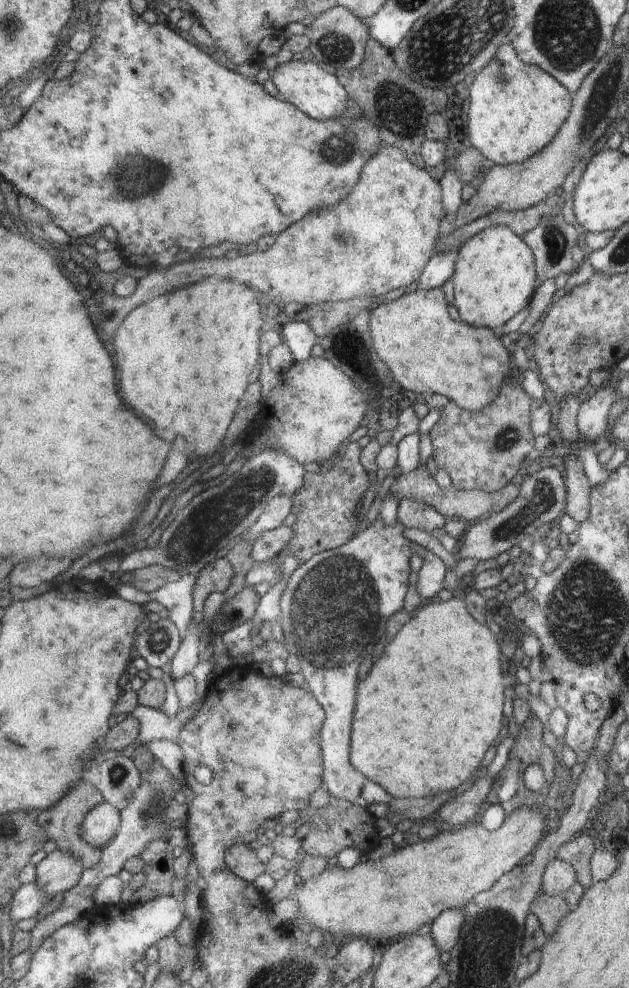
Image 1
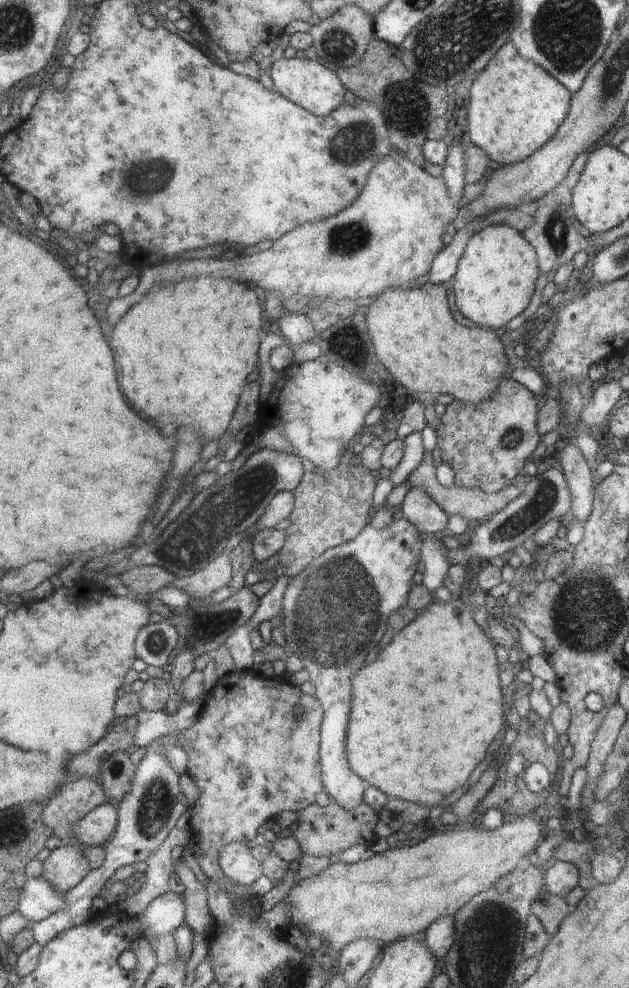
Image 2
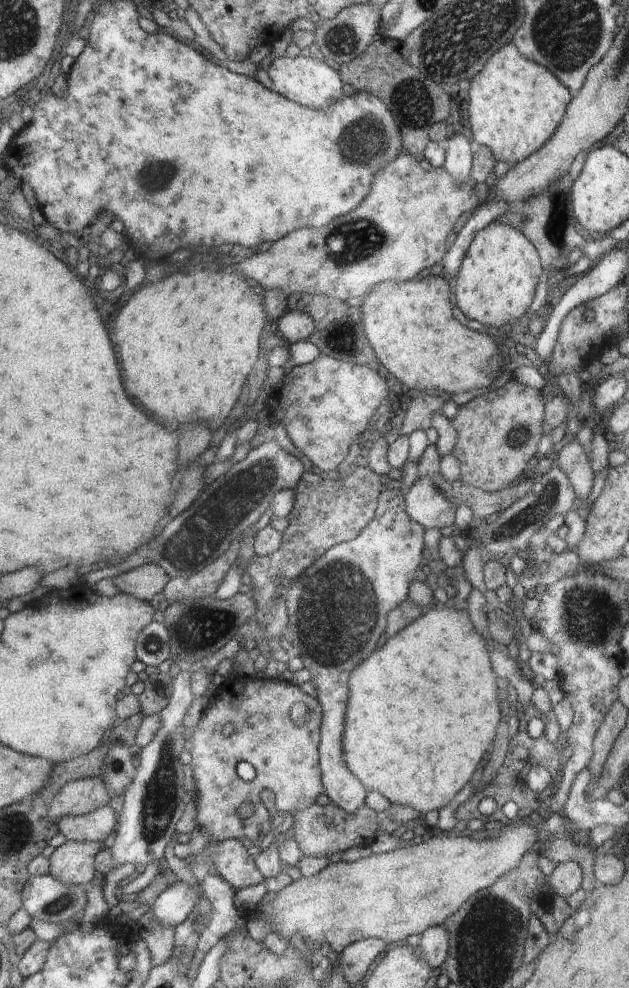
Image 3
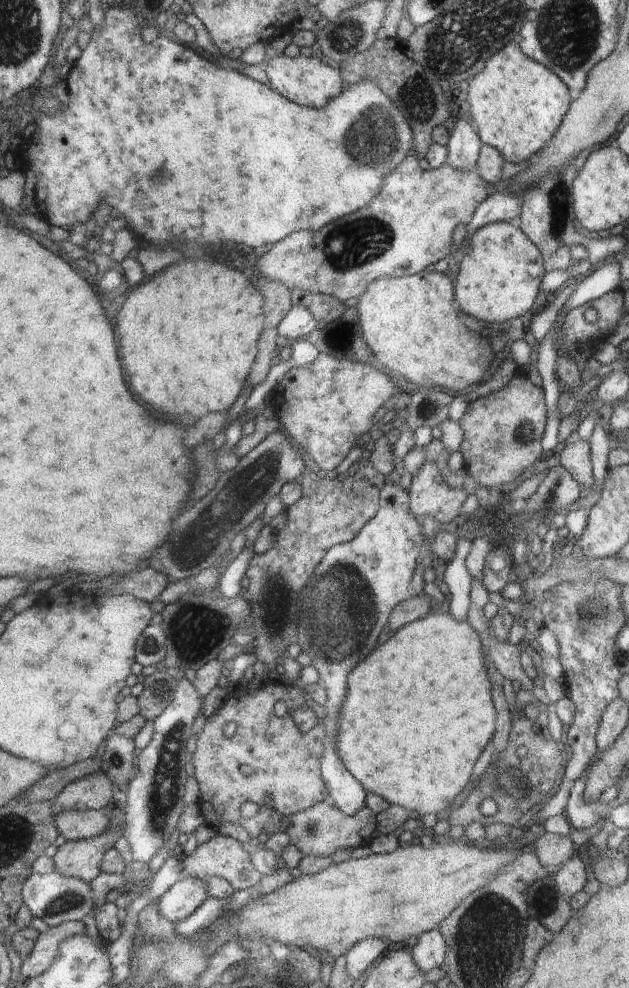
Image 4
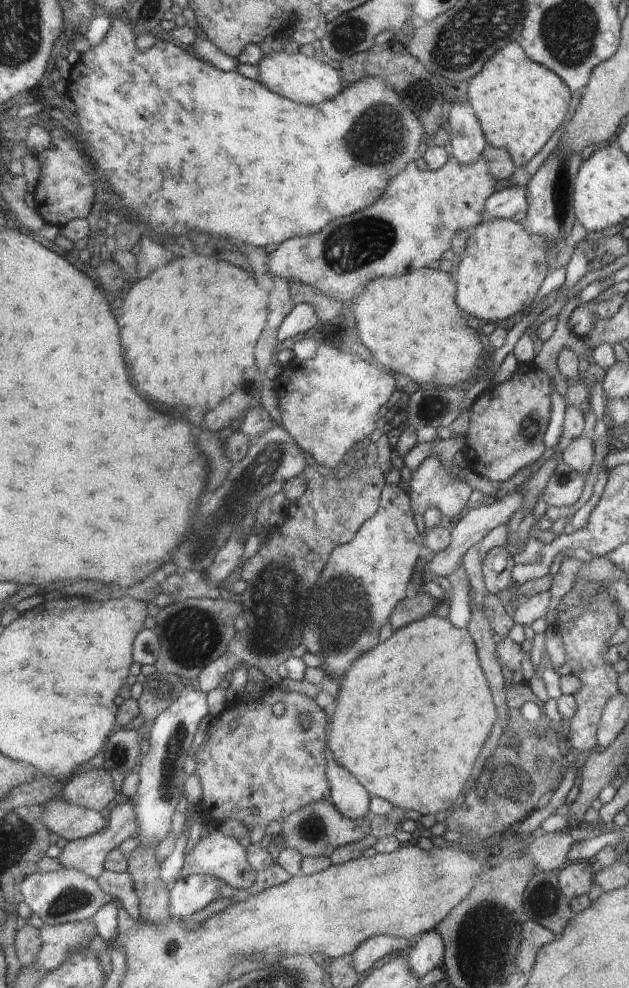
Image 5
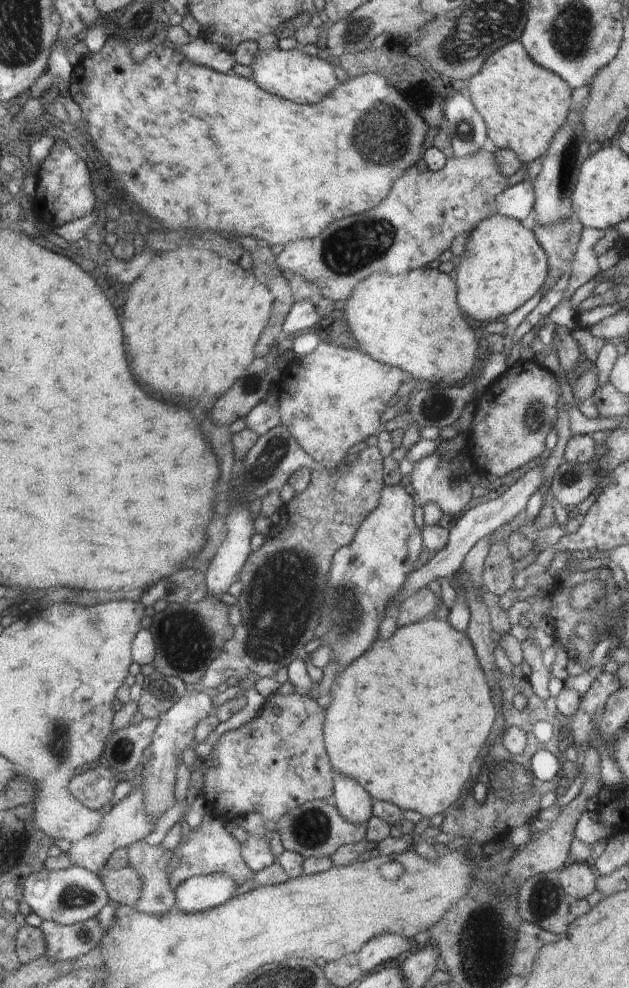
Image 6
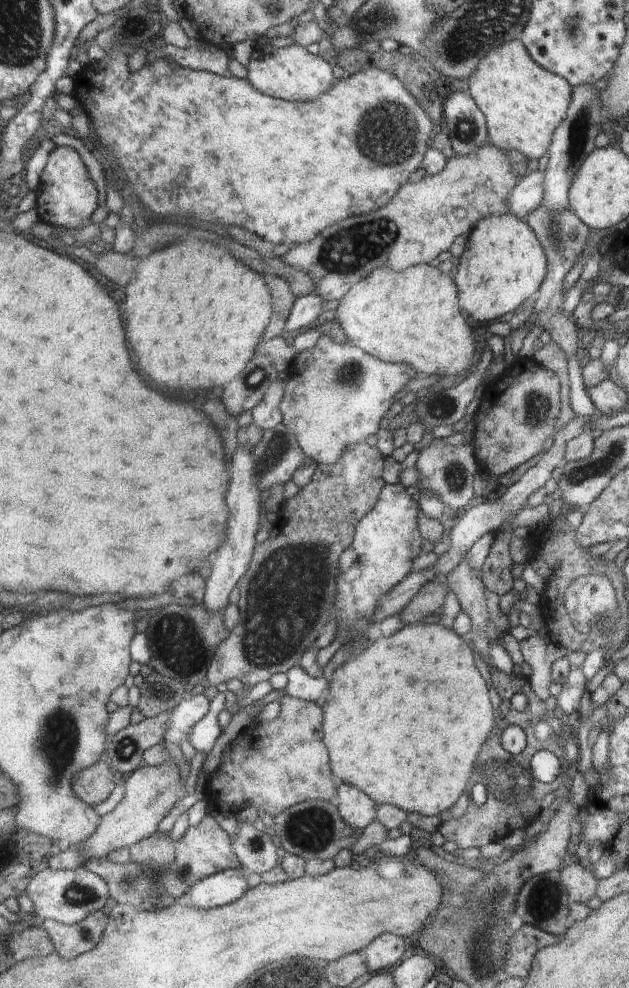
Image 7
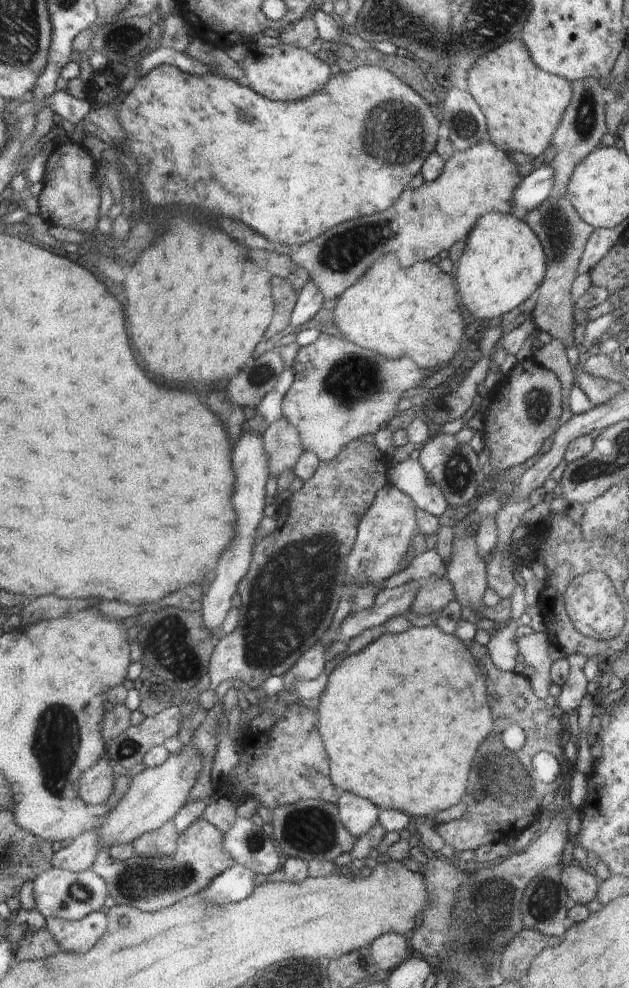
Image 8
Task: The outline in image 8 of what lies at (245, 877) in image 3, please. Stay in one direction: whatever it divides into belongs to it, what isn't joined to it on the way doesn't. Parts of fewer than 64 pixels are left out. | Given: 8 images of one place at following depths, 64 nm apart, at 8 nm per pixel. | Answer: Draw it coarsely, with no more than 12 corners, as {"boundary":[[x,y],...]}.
{"boundary":[[206,818],[174,856],[122,862],[103,846],[91,869],[113,904],[146,911],[201,895],[237,865]]}

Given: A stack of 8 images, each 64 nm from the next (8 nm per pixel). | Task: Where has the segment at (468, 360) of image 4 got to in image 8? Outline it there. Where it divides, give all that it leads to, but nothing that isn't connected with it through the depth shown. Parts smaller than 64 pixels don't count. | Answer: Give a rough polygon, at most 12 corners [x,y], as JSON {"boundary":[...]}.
{"boundary":[[376,264],[332,313],[344,340],[424,370],[462,350],[454,280]]}

